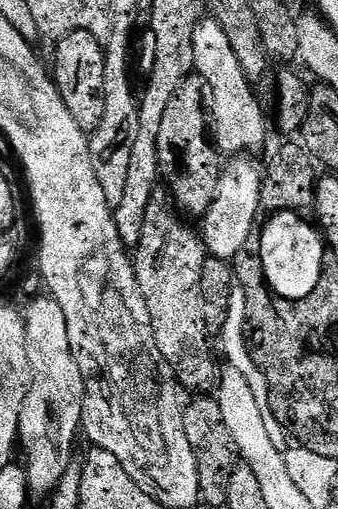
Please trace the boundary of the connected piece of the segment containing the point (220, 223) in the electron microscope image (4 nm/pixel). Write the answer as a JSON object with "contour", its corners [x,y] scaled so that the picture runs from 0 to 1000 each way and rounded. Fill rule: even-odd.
{"contour":[[[710,306],[660,328],[633,401],[598,430],[604,487],[630,507],[695,509],[698,499],[716,495],[716,479],[728,479],[740,456],[760,450],[757,418],[775,413],[775,334],[740,312]]]}

